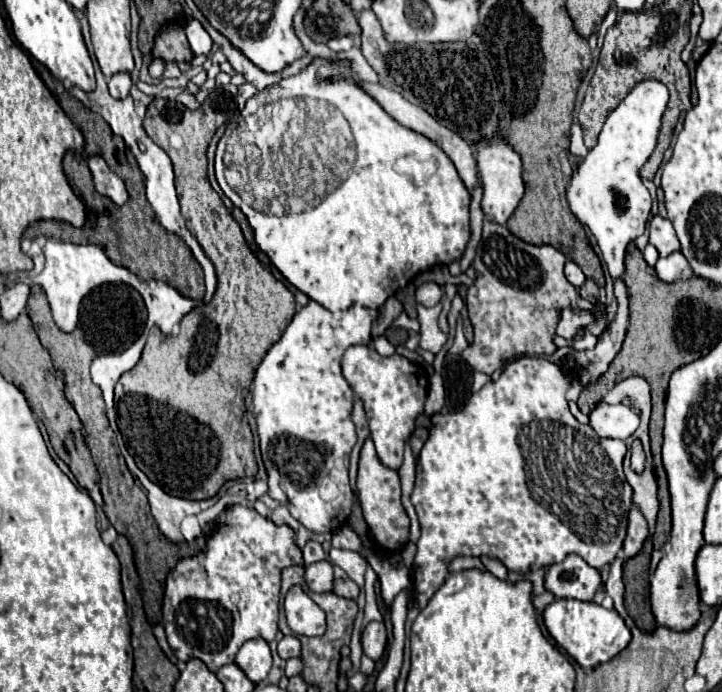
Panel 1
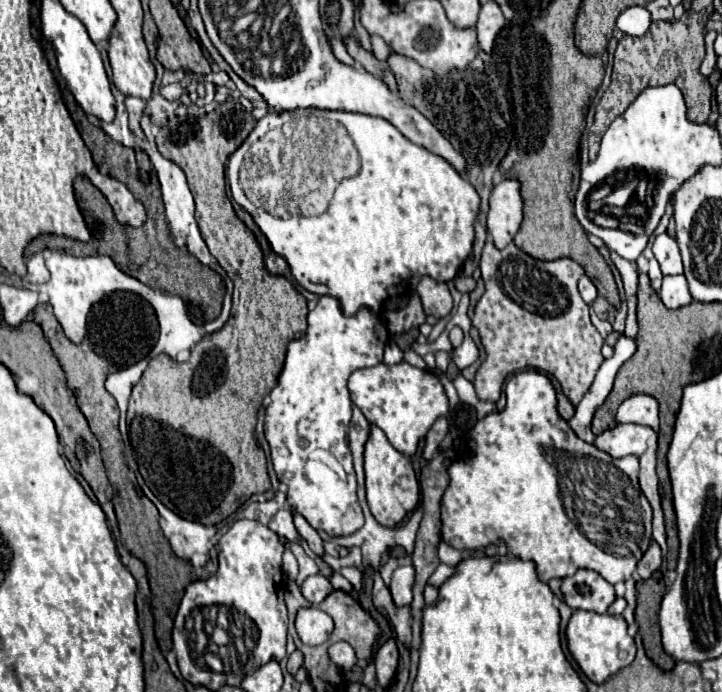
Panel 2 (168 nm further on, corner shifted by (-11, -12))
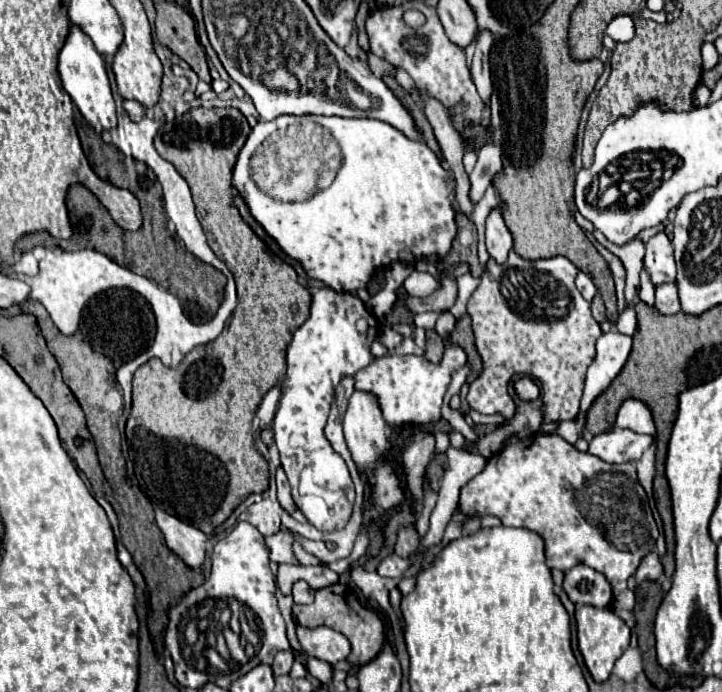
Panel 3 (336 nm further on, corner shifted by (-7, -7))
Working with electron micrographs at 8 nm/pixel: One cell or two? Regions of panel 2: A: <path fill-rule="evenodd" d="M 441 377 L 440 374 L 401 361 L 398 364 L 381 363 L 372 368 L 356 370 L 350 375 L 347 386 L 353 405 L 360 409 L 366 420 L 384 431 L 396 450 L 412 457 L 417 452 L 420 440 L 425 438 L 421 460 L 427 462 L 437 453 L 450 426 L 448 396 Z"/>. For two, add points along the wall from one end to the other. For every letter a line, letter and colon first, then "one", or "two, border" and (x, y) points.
A: two, border (447, 417), (442, 416), (428, 430), (424, 437)

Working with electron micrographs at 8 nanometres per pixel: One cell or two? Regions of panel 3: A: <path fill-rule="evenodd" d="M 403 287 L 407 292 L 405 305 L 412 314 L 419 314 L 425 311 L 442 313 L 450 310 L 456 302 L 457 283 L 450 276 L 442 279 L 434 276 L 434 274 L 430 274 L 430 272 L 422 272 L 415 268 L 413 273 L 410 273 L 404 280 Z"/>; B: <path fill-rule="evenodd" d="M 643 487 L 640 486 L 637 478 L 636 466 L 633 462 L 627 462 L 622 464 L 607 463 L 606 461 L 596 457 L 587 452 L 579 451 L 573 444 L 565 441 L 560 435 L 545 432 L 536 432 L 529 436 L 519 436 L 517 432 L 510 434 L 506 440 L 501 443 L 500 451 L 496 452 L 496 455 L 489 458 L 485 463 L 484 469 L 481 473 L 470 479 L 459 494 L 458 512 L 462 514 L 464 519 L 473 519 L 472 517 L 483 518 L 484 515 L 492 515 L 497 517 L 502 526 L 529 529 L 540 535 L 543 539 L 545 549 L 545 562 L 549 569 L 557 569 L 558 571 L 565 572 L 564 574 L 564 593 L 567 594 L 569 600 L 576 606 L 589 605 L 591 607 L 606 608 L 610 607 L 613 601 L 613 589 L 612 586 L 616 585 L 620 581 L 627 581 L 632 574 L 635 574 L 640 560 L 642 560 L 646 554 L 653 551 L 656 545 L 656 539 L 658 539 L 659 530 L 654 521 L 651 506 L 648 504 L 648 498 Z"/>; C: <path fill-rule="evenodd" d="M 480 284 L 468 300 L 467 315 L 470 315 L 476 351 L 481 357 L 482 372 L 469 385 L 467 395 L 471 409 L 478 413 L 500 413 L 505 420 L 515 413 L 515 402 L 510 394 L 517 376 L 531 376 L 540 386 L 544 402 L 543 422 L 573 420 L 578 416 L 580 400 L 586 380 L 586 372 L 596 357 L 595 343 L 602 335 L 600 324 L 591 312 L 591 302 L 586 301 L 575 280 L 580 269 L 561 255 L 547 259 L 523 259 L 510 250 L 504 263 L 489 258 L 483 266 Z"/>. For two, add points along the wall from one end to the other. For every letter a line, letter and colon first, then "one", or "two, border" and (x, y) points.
A: two, border (440, 278), (440, 286), (428, 296), (406, 297)
B: two, border (565, 572), (571, 566), (582, 562), (595, 568), (611, 586)
C: one

